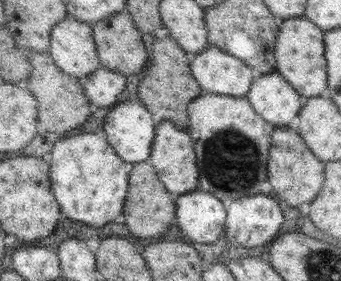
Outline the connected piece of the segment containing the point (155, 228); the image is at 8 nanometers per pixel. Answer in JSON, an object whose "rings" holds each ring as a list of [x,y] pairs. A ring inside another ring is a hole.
{"rings":[[[148,161],[133,163],[130,178],[126,224],[132,230],[132,234],[142,236],[142,238],[152,238],[152,236],[160,236],[160,234],[168,232],[176,220],[176,206],[174,206],[172,194],[160,181],[157,170]]]}

